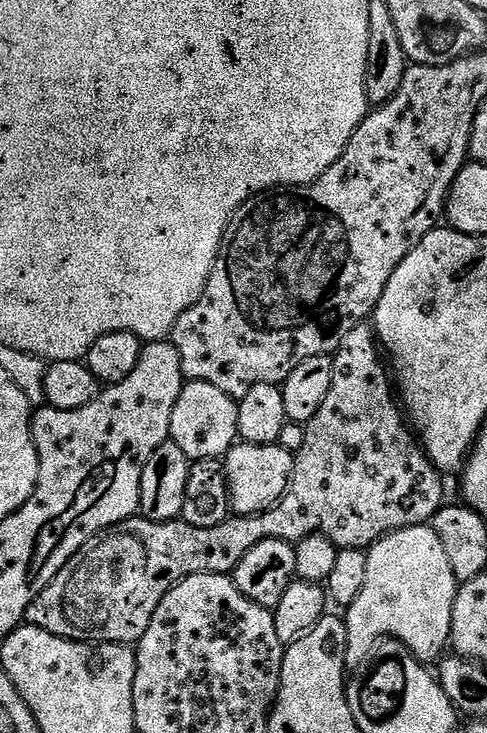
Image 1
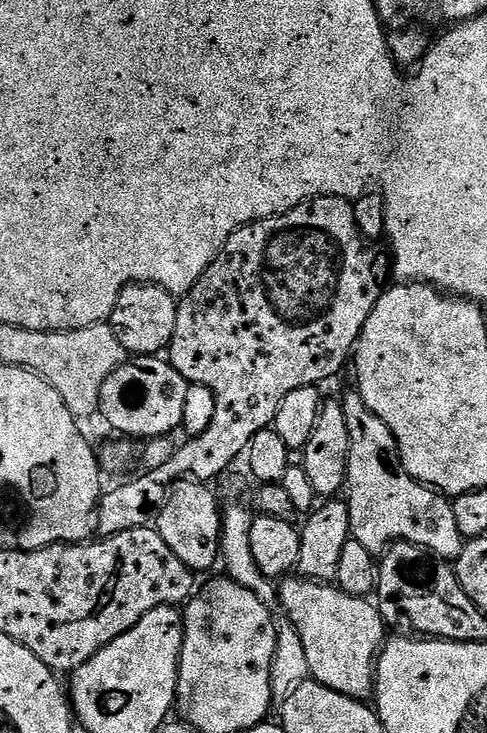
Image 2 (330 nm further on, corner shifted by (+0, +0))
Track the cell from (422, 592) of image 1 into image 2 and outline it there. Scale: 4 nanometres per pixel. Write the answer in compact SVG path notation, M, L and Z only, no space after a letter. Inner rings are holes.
M351 391L342 396L342 403L352 439L346 485L352 539L362 542L373 554L383 553L389 546L403 542L455 562L466 541L460 535L458 522L454 522L452 500L435 488L418 483L404 469L390 426L369 410L359 391Z

